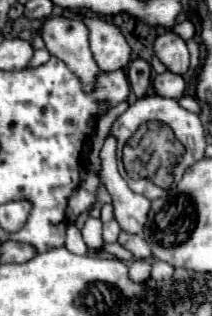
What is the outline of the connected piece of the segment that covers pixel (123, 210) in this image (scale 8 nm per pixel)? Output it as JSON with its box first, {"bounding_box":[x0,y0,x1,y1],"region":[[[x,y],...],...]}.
{"bounding_box":[100,137,150,233],"region":[[[110,137],[110,149],[102,149],[100,157],[102,157],[100,179],[112,195],[116,221],[126,233],[140,233],[146,223],[146,215],[150,211],[150,201],[144,195],[134,193],[128,187],[128,183],[120,177],[116,167],[116,137]]]}

